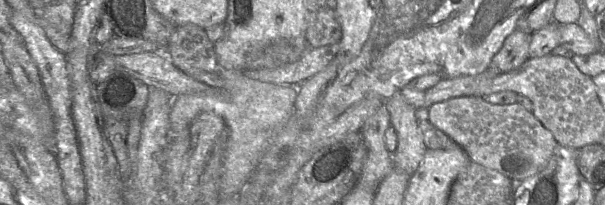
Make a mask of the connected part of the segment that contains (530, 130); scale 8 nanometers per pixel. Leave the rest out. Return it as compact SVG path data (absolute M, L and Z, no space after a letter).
M477 96L454 97L428 107L427 118L462 147L471 161L497 170L514 182L539 172L558 147L553 134L519 103L497 105Z

